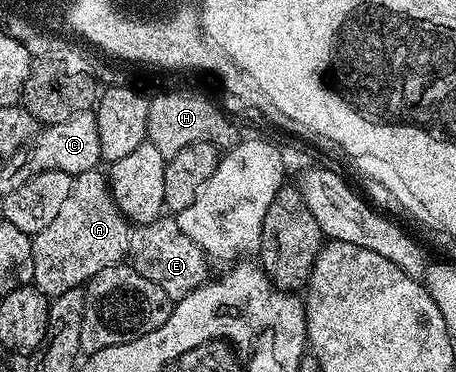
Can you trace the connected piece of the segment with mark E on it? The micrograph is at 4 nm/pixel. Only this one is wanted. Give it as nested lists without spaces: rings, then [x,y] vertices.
[[[162,215],[154,223],[137,225],[129,232],[128,257],[138,275],[146,275],[150,283],[158,283],[158,287],[162,287],[162,291],[166,291],[166,295],[173,299],[190,295],[195,289],[206,284],[210,277],[208,254],[168,215]]]

